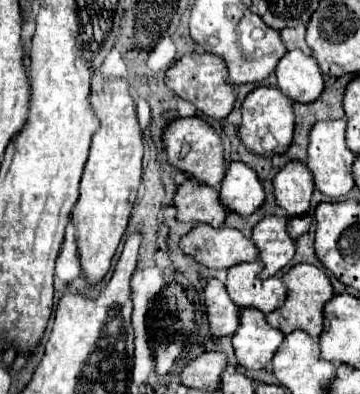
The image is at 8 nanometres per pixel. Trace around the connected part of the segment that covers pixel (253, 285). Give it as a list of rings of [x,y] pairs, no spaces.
[[[260,261],[240,263],[228,269],[226,291],[236,307],[254,307],[262,313],[272,313],[284,305],[286,287],[280,277],[260,279],[258,273],[262,271]]]

